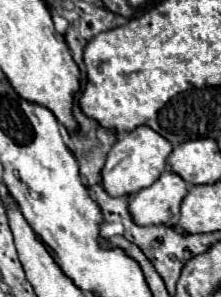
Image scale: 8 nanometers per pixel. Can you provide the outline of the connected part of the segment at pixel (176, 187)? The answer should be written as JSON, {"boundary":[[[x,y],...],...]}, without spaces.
{"boundary":[[[165,170],[149,188],[131,196],[129,212],[141,226],[173,224],[179,218],[179,206],[185,194],[187,182],[179,174]]]}

